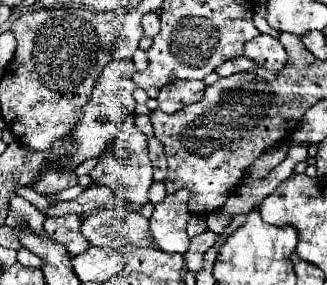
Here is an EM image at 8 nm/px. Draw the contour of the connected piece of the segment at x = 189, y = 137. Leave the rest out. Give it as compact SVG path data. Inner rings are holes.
M281 33L279 41L289 53L283 75L291 81L279 77L267 83L247 75L243 77L243 85L239 89L219 91L215 87L207 87L205 97L199 103L193 103L173 115L159 109L151 113L155 137L161 141L167 157L167 193L187 187L193 193L193 199L189 201L191 213L211 213L223 207L225 199L235 193L235 187L245 177L247 167L265 149L291 135L303 119L299 117L299 113L303 113L303 97L295 91L295 81L307 75L307 59L311 59L311 53L307 53L299 37L291 33Z

